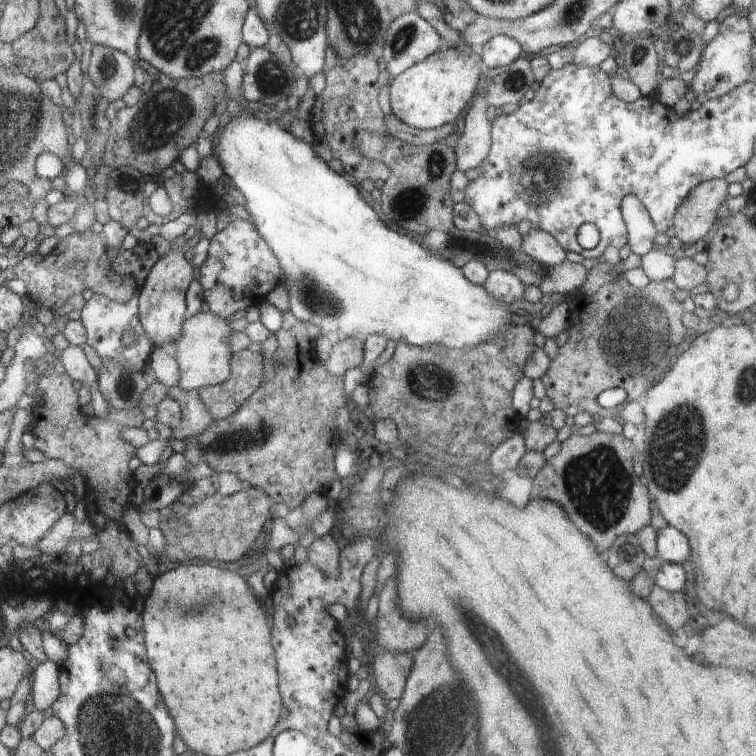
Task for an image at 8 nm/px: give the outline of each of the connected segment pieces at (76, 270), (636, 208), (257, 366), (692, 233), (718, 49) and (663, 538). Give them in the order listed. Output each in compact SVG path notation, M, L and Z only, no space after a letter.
M92 229L80 233L74 231L60 241L58 248L50 256L42 256L38 252L26 255L26 290L38 304L58 310L68 307L68 300L76 294L89 295L88 288L90 294L106 295L112 300L125 302L133 295L134 281L126 277L125 280L120 280L123 284L116 287L116 284L112 284L114 268L114 262L110 262L106 238L102 233Z
M627 195L622 202L624 222L627 224L628 246L631 252L644 256L654 249L657 230L646 207L637 196Z
M242 349L232 353L231 377L226 382L199 389L200 400L215 420L227 418L258 390L264 376L263 352Z
M708 179L696 186L675 214L674 234L682 244L694 245L716 222L720 204L726 198L726 179Z
M733 13L722 20L718 34L708 42L703 50L699 68L689 86L693 90L698 104L720 98L720 96L732 92L736 86L743 85L750 80L754 65L750 52L754 43L755 37L751 33L751 24L748 18Z
M668 525L657 530L657 550L665 562L682 565L690 560L690 539L683 531Z

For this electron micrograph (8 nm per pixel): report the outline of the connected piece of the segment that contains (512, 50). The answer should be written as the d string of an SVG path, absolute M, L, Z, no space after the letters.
M506 35L494 36L483 44L480 49L484 68L492 69L508 66L518 57L523 56L523 50L520 44Z

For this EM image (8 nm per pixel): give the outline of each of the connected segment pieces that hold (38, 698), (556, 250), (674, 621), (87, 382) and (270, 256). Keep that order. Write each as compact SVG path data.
M49 660L34 673L33 701L38 710L49 713L62 696L62 667Z
M532 226L522 238L521 251L546 266L558 266L566 259L566 251L552 234Z
M655 584L650 590L648 602L654 608L654 612L662 618L662 622L672 630L682 628L689 619L689 608L682 591L667 591Z
M70 345L63 351L61 363L69 374L78 381L78 385L87 386L89 389L101 386L99 372L90 364L86 352L78 345Z
M241 218L232 219L212 236L208 256L198 269L200 278L197 279L202 286L204 301L210 306L209 312L228 320L234 312L260 306L267 294L283 282L278 258L258 234L256 226Z

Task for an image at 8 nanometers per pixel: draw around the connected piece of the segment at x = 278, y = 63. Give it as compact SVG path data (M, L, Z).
M264 47L251 49L243 65L244 100L284 108L288 97L295 93L297 76L292 69Z

